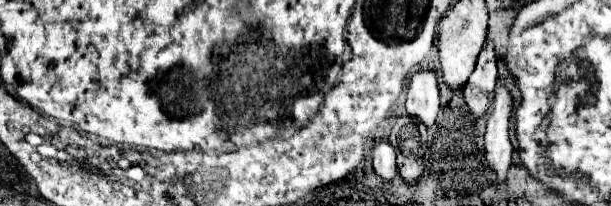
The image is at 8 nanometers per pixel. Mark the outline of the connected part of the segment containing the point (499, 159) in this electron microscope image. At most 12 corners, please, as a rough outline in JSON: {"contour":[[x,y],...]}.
{"contour":[[498,82],[486,126],[486,160],[506,180],[514,98]]}

